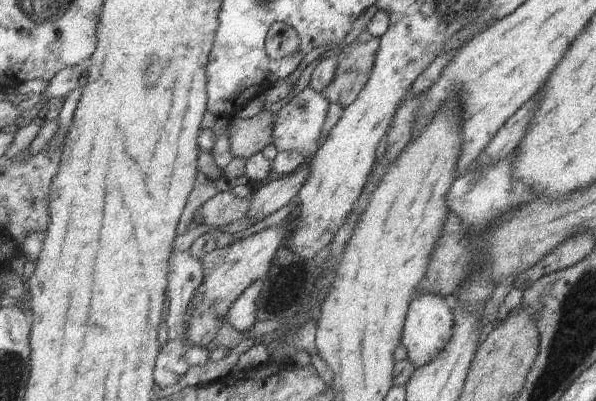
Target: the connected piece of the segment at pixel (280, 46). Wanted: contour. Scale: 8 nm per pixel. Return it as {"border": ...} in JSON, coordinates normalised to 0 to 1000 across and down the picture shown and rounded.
{"border":[[[468,52],[455,67],[448,115],[456,147],[480,147],[503,127],[507,95],[493,65]]]}

